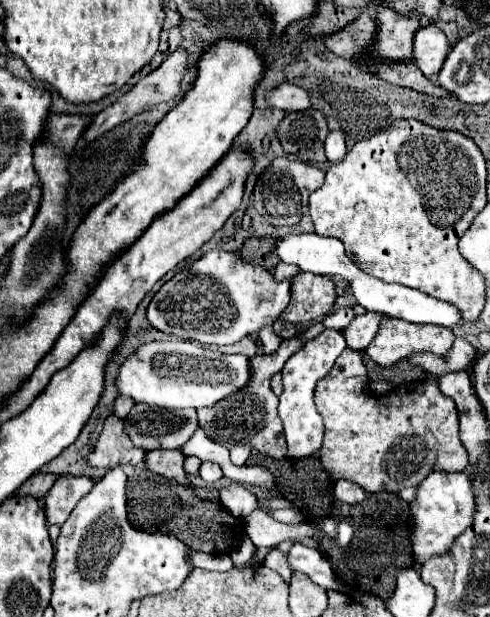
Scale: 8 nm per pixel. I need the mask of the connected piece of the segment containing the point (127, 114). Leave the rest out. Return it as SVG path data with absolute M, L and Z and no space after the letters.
M179 47L179 49L171 51L171 53L167 55L167 59L165 59L155 71L151 71L151 73L145 75L145 77L141 77L125 95L121 95L113 105L109 105L107 109L103 109L103 111L91 121L91 125L89 125L87 131L85 131L87 143L95 141L99 135L103 135L105 131L113 129L115 125L125 123L125 121L133 119L135 115L139 115L139 113L143 113L143 111L149 111L153 105L161 105L161 103L179 99L179 95L181 95L181 79L185 77L185 71L189 69L189 57L191 57L191 53L189 53L185 47Z

